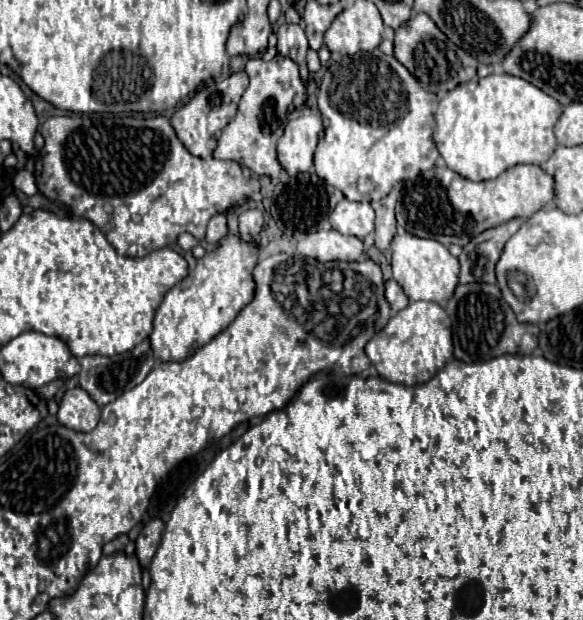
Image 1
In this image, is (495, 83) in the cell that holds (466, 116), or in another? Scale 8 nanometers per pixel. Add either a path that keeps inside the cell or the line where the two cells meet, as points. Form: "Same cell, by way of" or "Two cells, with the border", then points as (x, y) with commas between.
Same cell, by way of (477, 106), (487, 83)

